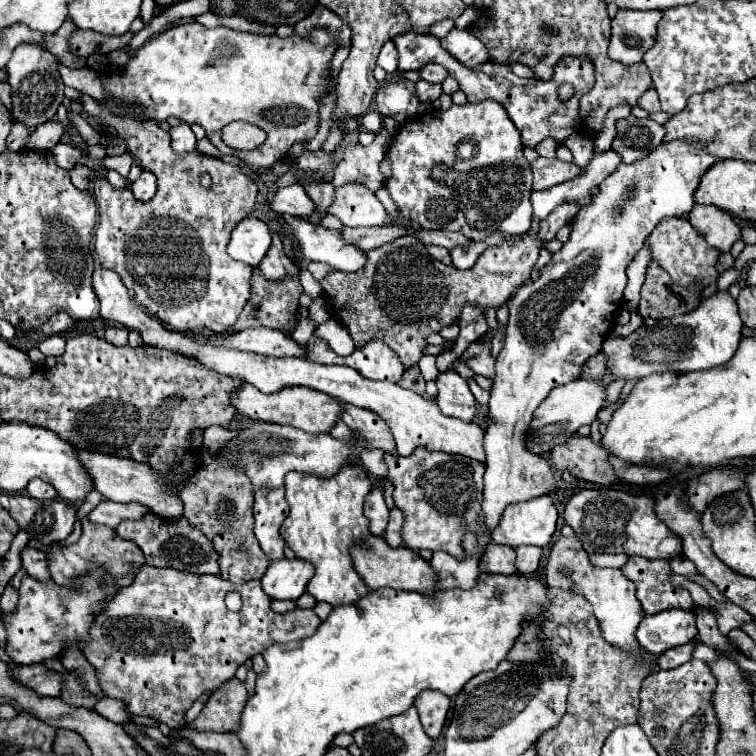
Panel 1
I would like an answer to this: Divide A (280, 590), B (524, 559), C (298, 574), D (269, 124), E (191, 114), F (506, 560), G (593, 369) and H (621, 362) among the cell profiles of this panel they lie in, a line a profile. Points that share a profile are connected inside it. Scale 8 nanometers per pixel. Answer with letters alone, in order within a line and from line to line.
A C
B
D E
F
G
H

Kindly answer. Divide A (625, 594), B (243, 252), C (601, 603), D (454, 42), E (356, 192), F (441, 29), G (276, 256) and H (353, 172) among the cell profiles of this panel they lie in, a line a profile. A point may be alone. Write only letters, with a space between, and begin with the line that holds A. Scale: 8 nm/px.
A C
B
D
E
F
G
H

